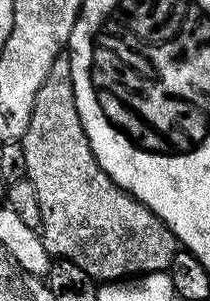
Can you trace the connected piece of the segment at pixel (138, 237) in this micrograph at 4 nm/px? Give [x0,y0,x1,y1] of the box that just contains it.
[20,54,180,281]

